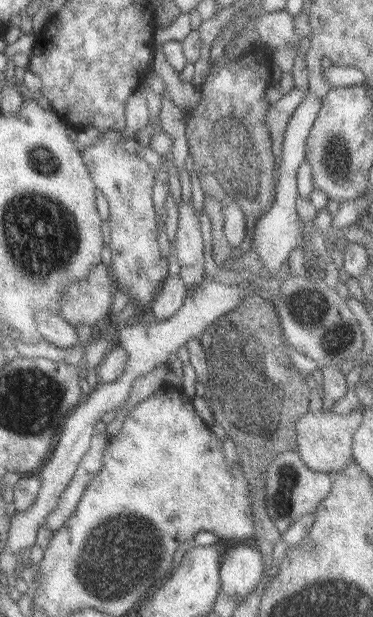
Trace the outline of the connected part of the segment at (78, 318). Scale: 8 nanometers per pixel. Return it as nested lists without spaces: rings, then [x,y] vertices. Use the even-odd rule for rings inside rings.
[[[100,262],[90,268],[85,276],[63,286],[58,312],[65,322],[74,327],[96,327],[110,316],[110,304],[115,291],[109,268]]]

